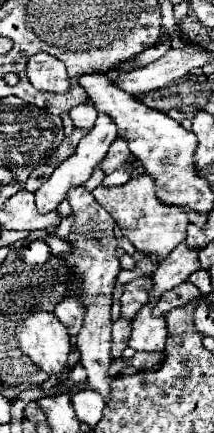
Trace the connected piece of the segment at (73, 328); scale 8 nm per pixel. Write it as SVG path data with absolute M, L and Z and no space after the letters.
M65 297L59 307L55 307L55 315L59 321L69 329L69 335L77 335L81 331L83 319L85 319L85 307L77 297Z

